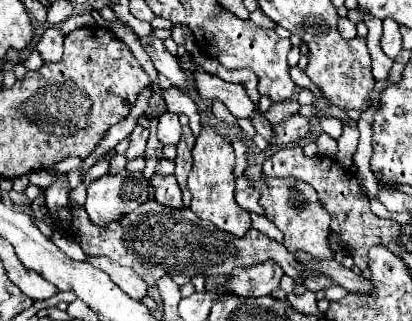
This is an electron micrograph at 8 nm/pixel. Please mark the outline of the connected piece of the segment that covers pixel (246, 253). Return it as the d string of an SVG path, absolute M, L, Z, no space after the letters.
M155 199L145 201L139 209L127 213L121 221L113 221L105 227L95 225L85 213L85 207L71 201L59 211L59 221L63 225L63 233L75 243L79 243L87 255L105 255L119 265L131 267L149 287L155 287L163 275L183 273L187 277L195 277L201 273L203 277L217 277L231 273L235 267L249 267L273 259L283 267L285 275L293 279L311 279L325 275L335 285L341 285L347 291L371 291L369 279L365 279L363 275L355 275L351 269L337 263L335 259L323 261L309 257L307 253L291 253L287 247L283 247L283 243L269 239L265 233L253 227L247 231L245 237L235 237L231 233L223 233L213 223L199 219L189 207L173 209L161 205Z

